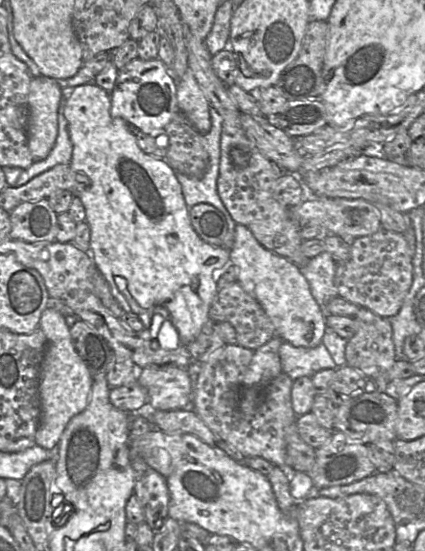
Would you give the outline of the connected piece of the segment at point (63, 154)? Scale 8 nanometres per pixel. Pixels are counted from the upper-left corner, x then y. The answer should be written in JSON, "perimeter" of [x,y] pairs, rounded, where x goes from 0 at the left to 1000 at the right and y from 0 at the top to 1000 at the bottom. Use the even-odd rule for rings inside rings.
{"perimeter":[[[148,158],[146,178],[136,196],[136,245],[118,279],[96,292],[80,294],[56,307],[40,325],[38,336],[52,338],[87,318],[139,298],[162,298],[169,289],[172,263],[162,247],[160,221],[151,211],[151,196],[172,160]]]}

